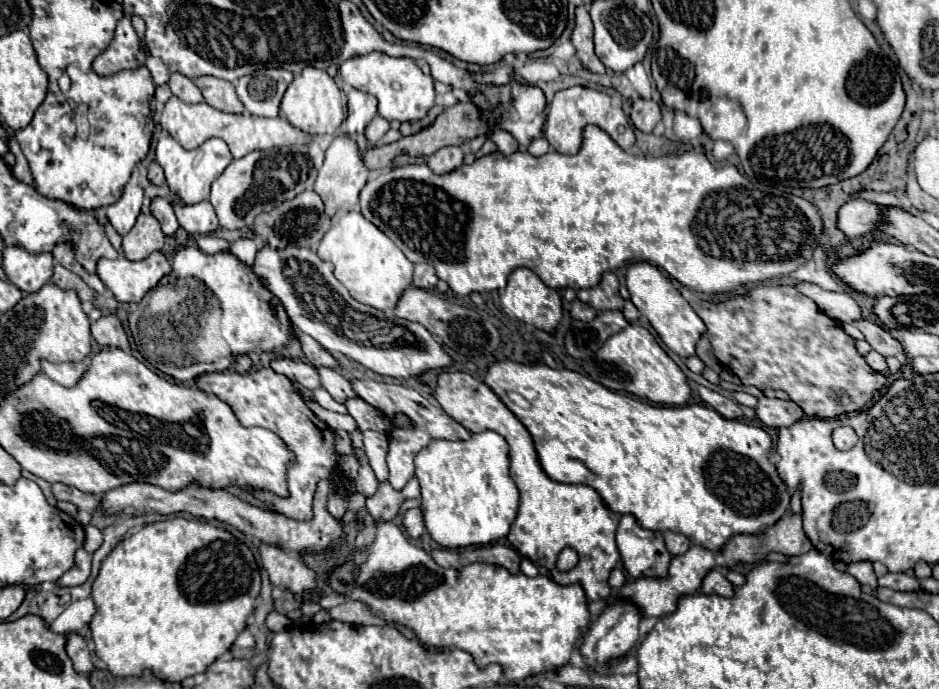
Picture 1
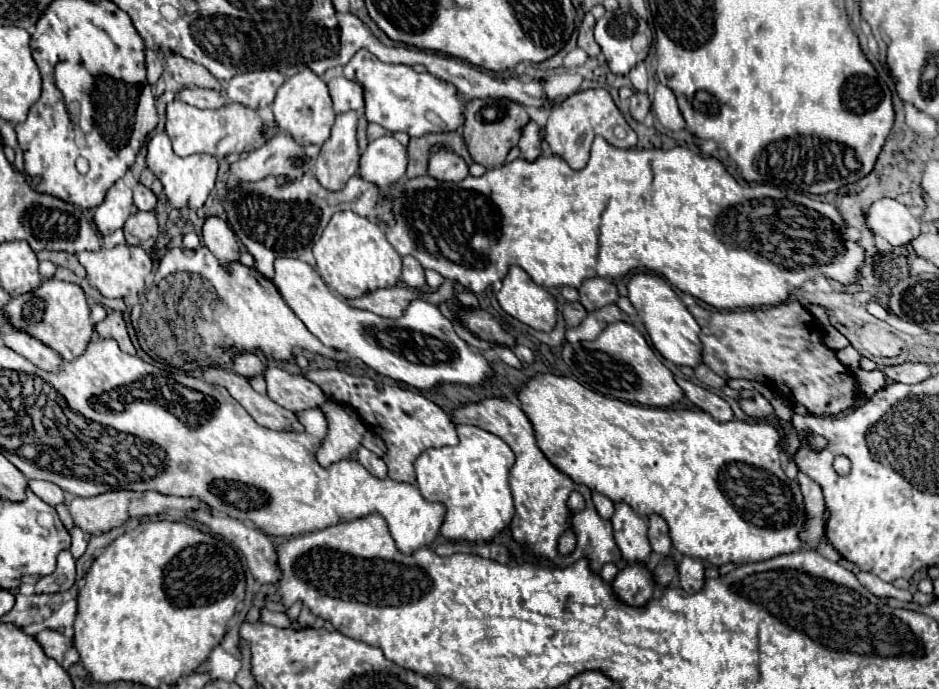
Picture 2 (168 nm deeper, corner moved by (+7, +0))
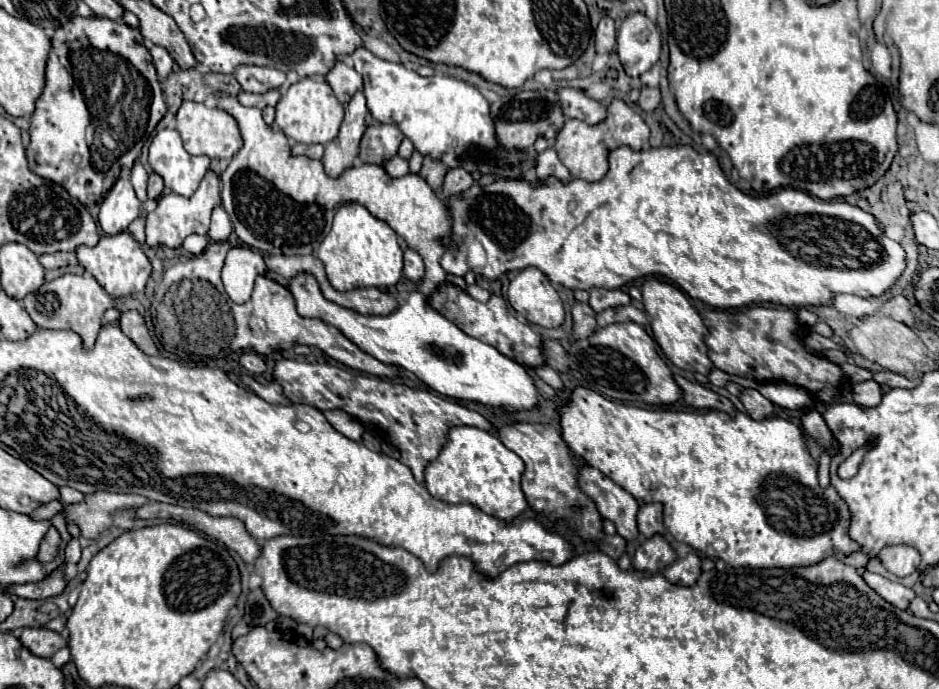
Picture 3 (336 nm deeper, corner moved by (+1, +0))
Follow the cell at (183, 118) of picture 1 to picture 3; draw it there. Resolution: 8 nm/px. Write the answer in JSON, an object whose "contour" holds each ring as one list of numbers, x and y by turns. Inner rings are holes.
{"contour":[[185,100,177,112,177,132,181,134,183,146,189,154,197,156,197,154,205,154,209,158,217,158,217,160,229,160,233,158,241,146,243,146,243,138,241,138,241,130,237,120,221,108,207,108,205,104,199,102,191,102]]}

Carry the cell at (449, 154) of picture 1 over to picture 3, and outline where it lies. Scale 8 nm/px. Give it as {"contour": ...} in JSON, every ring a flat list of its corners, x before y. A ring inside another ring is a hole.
{"contour":[[451,168,451,170,447,170,447,174,443,178,443,196,459,194,459,192,467,190,471,184,473,184,471,172,467,172,465,168]]}

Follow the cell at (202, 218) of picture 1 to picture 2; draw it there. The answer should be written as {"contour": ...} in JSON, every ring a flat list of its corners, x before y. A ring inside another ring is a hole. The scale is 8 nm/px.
{"contour":[[207,218,203,224,203,242,219,258,221,266,239,262,239,244,233,230,221,218]]}

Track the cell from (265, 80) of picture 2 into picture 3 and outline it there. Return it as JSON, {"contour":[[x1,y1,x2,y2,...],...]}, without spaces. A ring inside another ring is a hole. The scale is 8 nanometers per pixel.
{"contour":[[239,66,233,76,241,84,241,90,253,94,265,94,269,90,279,90,285,84,285,72,267,66]]}

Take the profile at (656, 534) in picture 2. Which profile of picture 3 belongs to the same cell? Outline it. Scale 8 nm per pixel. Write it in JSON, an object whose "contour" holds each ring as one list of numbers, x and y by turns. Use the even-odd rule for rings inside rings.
{"contour":[[641,504,641,510,637,514,639,532,645,538,651,538,655,534,665,534,663,526,663,506,661,504]]}

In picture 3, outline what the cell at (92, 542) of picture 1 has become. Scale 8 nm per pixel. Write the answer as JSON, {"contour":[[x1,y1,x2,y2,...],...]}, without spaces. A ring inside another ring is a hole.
{"contour":[[73,538,65,548,65,562,79,562,81,558,81,544,79,538]]}

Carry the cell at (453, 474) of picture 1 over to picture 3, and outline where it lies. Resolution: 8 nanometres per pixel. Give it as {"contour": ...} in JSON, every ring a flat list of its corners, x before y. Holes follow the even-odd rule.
{"contour":[[455,426,449,430,447,444,439,456,425,468,425,486,437,500,451,504,469,502,489,516,511,522,527,508,521,492,523,470,523,460,505,448,495,434,475,426]]}

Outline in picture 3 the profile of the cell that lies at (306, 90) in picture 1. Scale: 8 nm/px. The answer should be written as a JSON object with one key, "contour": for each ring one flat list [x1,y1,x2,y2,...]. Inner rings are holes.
{"contour":[[303,78,289,86,283,98,277,104,275,126,291,140,301,144,327,144,339,134,343,120,343,104,331,92,331,86,325,80]]}

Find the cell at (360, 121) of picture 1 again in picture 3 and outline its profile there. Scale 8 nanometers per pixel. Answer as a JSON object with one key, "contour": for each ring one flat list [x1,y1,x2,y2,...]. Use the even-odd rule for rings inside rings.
{"contour":[[337,62,331,68,331,72,327,74,327,82,341,104,347,104,355,92,363,90,363,78,345,62]]}

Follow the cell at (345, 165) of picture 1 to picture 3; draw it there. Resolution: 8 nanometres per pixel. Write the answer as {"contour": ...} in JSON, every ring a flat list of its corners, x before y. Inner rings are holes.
{"contour":[[357,92,351,98,351,102,345,104,345,118,337,138,325,146,323,166,329,178,341,176,347,168,355,164,355,158,359,156,361,136,365,132,365,114,367,114,365,96,363,92]]}

